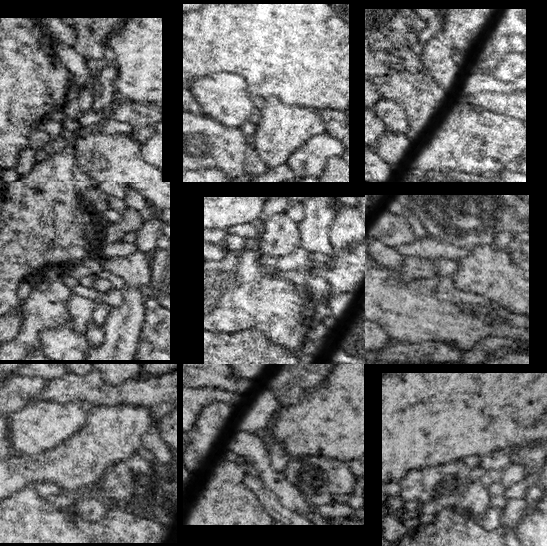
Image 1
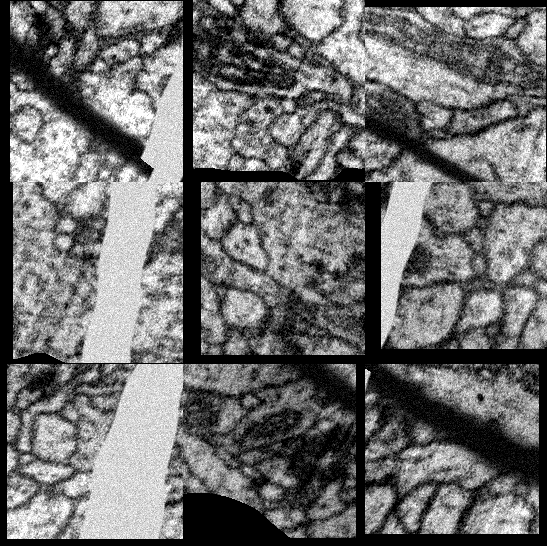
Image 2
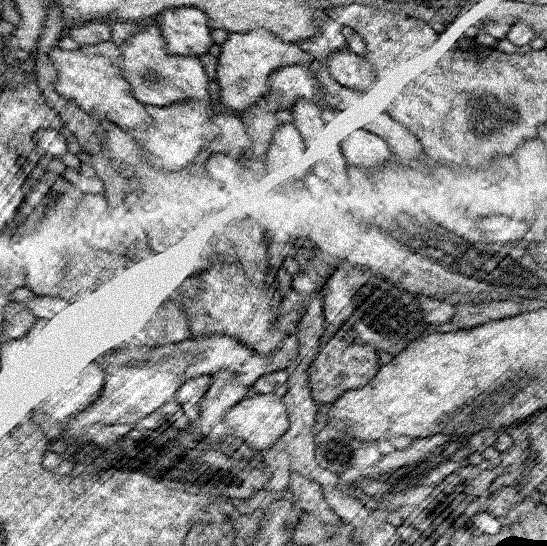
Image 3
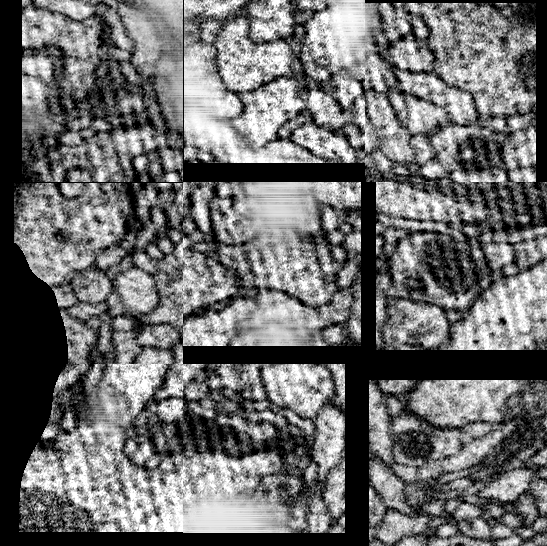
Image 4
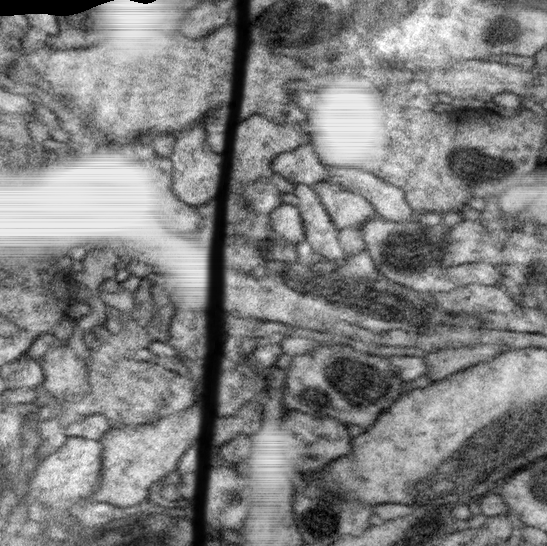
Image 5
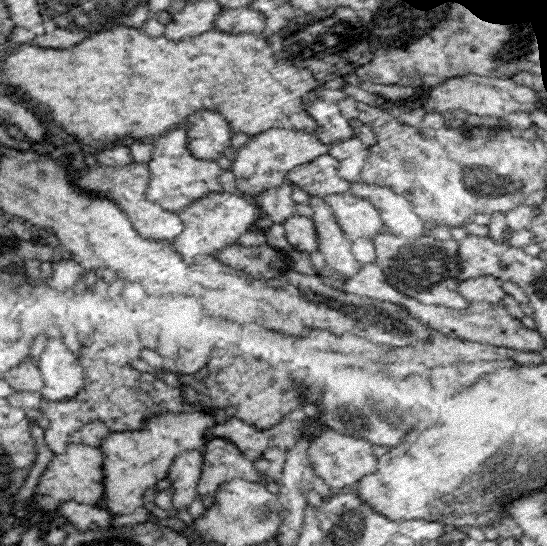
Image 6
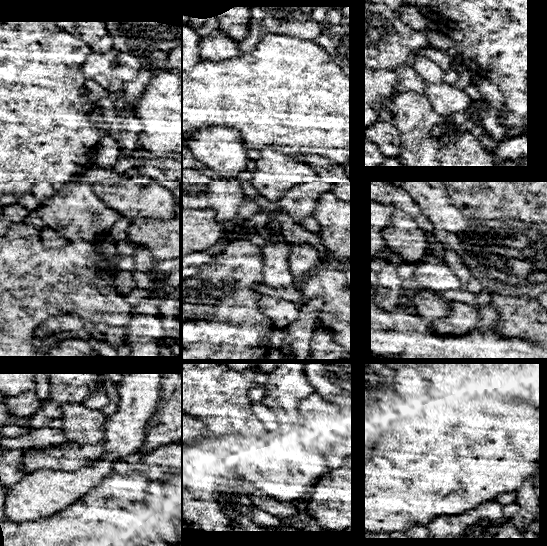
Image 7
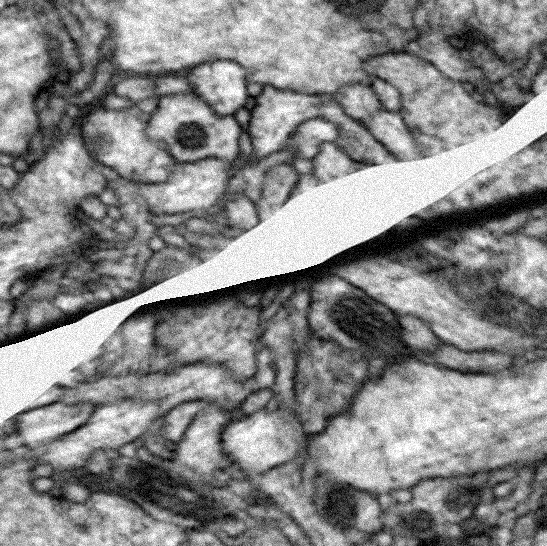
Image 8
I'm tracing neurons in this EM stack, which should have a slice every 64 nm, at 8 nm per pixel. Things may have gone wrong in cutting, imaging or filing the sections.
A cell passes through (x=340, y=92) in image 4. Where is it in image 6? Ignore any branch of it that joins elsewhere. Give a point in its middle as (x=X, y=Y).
(x=277, y=203)

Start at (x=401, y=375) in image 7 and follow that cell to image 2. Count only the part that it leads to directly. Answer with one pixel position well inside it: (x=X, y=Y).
(x=433, y=117)

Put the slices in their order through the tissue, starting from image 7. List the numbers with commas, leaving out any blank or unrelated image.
7, 1, 8, 2, 3, 4, 5, 6

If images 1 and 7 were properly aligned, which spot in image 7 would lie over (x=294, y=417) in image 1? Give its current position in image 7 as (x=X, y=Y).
(x=337, y=484)

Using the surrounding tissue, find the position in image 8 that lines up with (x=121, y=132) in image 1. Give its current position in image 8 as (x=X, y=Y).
(x=124, y=108)

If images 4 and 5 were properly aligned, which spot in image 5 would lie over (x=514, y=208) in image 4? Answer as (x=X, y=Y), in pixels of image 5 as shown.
(x=422, y=322)

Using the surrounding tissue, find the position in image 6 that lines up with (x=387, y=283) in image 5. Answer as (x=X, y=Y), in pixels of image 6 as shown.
(x=395, y=298)

